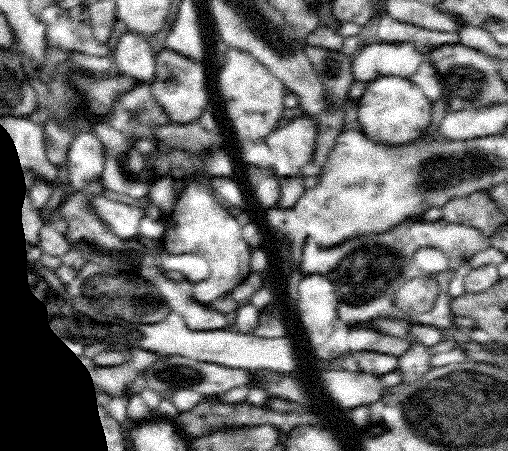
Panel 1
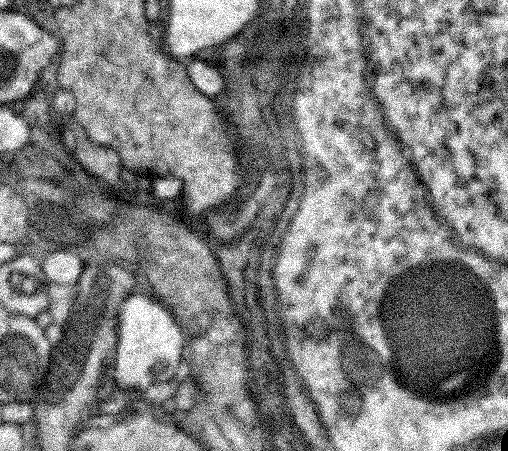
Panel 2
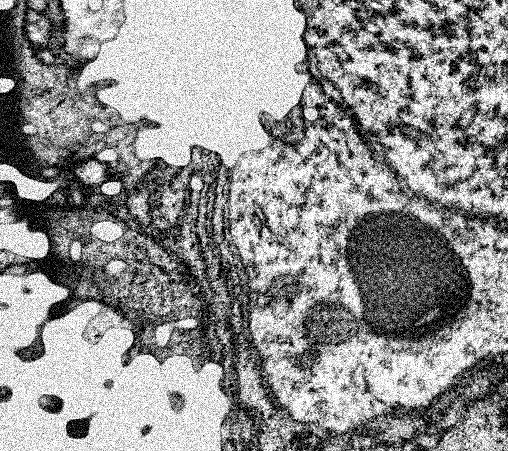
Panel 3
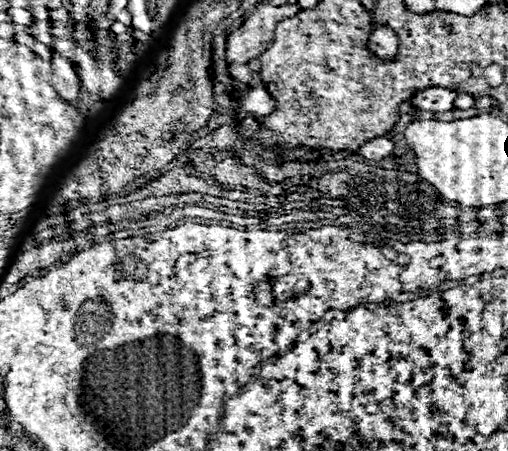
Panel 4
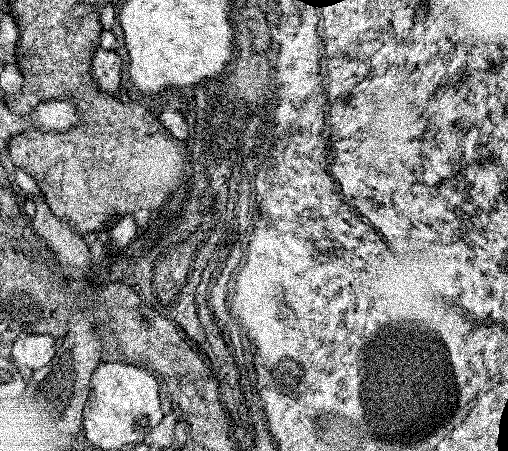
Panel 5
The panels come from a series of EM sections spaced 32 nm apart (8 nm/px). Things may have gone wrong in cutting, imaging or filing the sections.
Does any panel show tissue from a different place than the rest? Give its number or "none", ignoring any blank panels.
1

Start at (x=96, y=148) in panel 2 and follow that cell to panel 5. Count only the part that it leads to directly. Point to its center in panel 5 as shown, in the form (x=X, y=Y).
(x=75, y=256)

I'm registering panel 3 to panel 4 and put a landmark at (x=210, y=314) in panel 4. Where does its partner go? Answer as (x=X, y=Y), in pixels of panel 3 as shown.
(x=321, y=201)

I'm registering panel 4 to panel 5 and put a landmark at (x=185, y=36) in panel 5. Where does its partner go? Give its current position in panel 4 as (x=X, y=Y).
(x=471, y=174)

